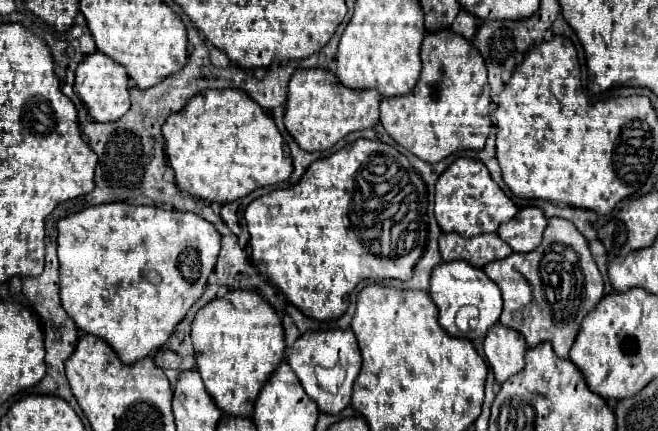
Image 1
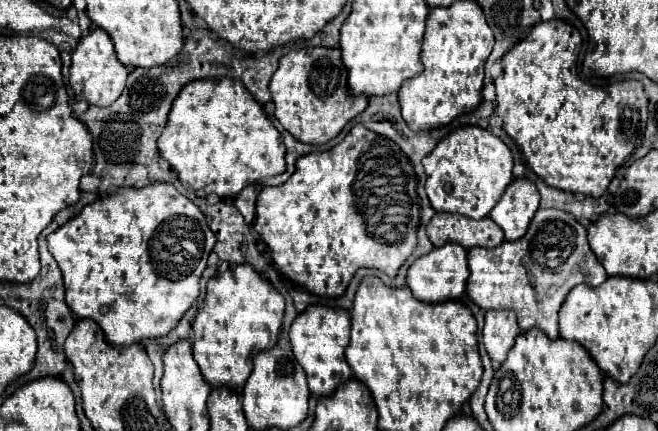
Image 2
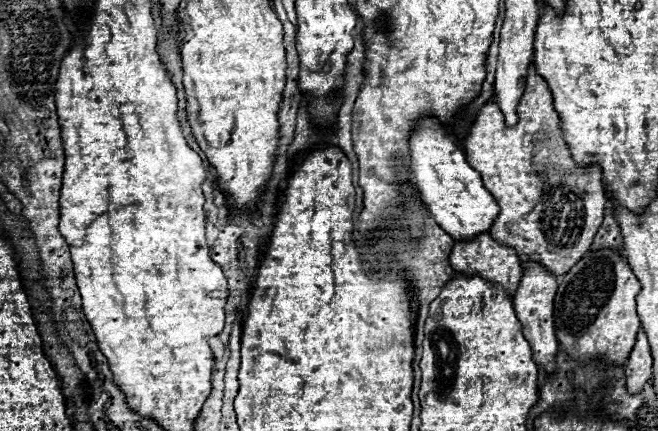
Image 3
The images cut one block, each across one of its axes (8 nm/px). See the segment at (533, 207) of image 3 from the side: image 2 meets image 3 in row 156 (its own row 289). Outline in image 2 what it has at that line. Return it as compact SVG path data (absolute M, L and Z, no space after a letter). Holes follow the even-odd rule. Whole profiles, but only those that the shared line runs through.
M540 208L534 214L528 232L516 242L504 242L498 248L472 248L472 250L468 250L468 266L470 266L470 278L466 284L466 292L482 310L508 310L508 308L512 308L514 312L518 312L518 324L522 330L540 328L552 340L558 338L558 310L560 310L564 298L568 296L568 292L576 284L600 286L608 278L602 264L598 264L596 256L592 254L592 250L588 246L586 228L572 214L568 214L564 210L556 210L556 208L548 208L548 210ZM538 272L554 272L554 276L552 276L554 282L550 284L548 278L538 280ZM536 288L540 288L540 292L544 290L542 298L536 296Z

